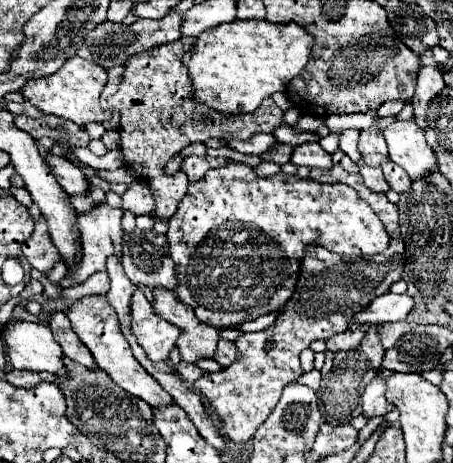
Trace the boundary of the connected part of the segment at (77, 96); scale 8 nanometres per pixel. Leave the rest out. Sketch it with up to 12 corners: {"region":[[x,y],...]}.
{"region":[[72,56],[22,94],[78,126],[106,122],[106,70]]}

